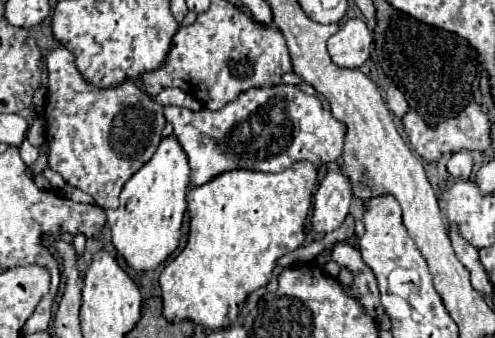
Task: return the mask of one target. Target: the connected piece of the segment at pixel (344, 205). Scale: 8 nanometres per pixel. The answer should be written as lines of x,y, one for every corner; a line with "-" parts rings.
327,172
314,194
313,230
331,232
339,228
349,214
351,204
351,186
349,178
341,172

